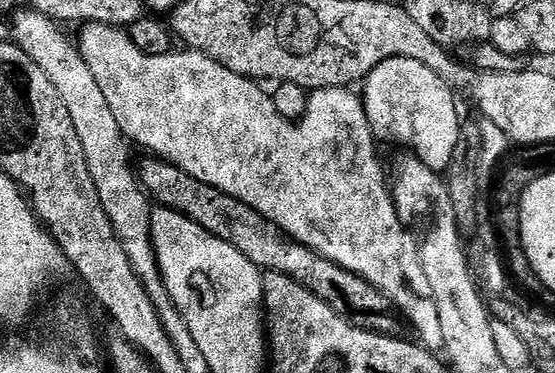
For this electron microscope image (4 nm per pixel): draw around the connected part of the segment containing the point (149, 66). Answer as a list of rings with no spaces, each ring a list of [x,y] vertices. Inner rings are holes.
[[[82,23],[80,25],[81,28],[81,44],[79,40],[79,51],[81,53],[82,58],[87,62],[87,66],[91,70],[91,74],[95,74],[95,82],[99,82],[99,90],[103,90],[103,98],[107,98],[107,106],[111,106],[111,114],[115,114],[115,122],[119,122],[119,130],[121,131],[121,135],[125,137],[126,141],[132,142],[133,140],[135,143],[138,144],[141,148],[150,148],[152,155],[154,157],[160,158],[162,160],[169,161],[170,164],[174,164],[176,168],[179,170],[183,170],[187,174],[191,174],[191,178],[199,178],[199,182],[207,182],[207,186],[215,186],[215,190],[223,190],[223,194],[231,194],[231,198],[235,198],[239,202],[243,202],[247,206],[251,206],[251,210],[255,210],[259,214],[263,214],[263,218],[267,218],[271,222],[275,222],[275,226],[279,226],[284,232],[291,237],[292,240],[297,241],[297,243],[302,244],[303,246],[307,246],[313,252],[318,252],[323,258],[327,258],[331,262],[335,262],[340,268],[343,270],[351,270],[355,273],[356,276],[359,278],[363,278],[367,282],[371,282],[371,286],[375,286],[386,296],[388,300],[392,300],[394,305],[399,309],[400,315],[404,317],[407,321],[408,327],[409,324],[411,327],[417,331],[416,339],[420,341],[424,347],[428,348],[430,352],[437,354],[444,349],[445,344],[443,340],[443,331],[442,331],[442,323],[439,322],[439,314],[437,313],[436,306],[433,303],[432,299],[425,298],[425,300],[420,300],[419,297],[416,296],[415,293],[412,292],[411,289],[405,285],[405,276],[401,273],[401,264],[397,259],[401,256],[401,231],[403,231],[403,225],[400,218],[397,216],[397,207],[394,204],[394,193],[391,191],[391,184],[390,181],[387,179],[385,181],[385,172],[381,169],[381,160],[377,157],[377,144],[373,139],[375,139],[375,133],[373,131],[373,127],[369,125],[369,119],[367,118],[367,114],[365,113],[365,102],[364,99],[360,95],[357,96],[353,93],[353,90],[350,90],[348,87],[343,88],[318,88],[316,90],[309,92],[309,105],[307,106],[307,110],[301,116],[300,120],[288,120],[287,118],[283,118],[283,114],[279,114],[279,110],[275,110],[275,106],[273,105],[273,98],[272,95],[268,91],[264,92],[262,85],[260,83],[254,82],[249,79],[247,76],[240,76],[239,74],[235,74],[231,70],[227,70],[222,64],[219,62],[215,62],[209,56],[205,56],[202,52],[195,52],[192,50],[174,50],[172,52],[168,52],[167,54],[163,54],[162,56],[152,56],[151,54],[147,54],[143,50],[139,50],[135,46],[135,42],[129,36],[128,31],[119,29],[119,28],[112,28],[109,24],[93,24],[93,23]]]

